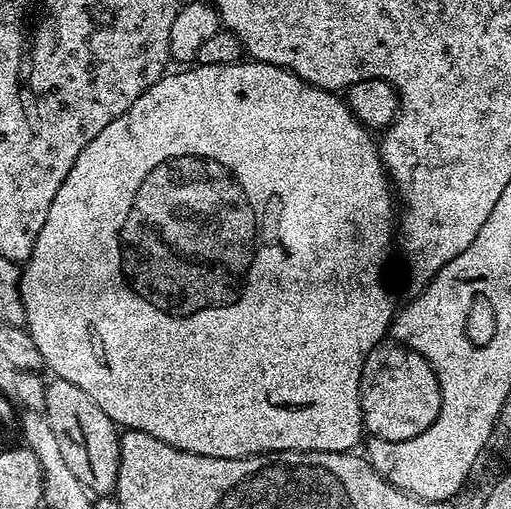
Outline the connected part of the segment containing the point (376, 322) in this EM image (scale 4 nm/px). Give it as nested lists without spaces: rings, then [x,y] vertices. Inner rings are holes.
[[[241,61],[241,62],[238,62],[238,63],[227,63],[227,64],[226,64],[226,65],[214,65],[214,64],[213,64],[213,63],[201,63],[201,64],[199,64],[199,65],[192,65],[192,66],[189,66],[189,67],[188,67],[188,68],[187,68],[187,69],[180,69],[180,72],[178,72],[178,73],[177,73],[177,75],[172,75],[172,74],[173,74],[173,73],[168,73],[168,74],[165,74],[165,76],[164,76],[164,78],[162,78],[162,79],[160,79],[160,80],[158,80],[158,82],[156,82],[156,83],[155,83],[155,85],[154,85],[154,86],[152,86],[152,87],[151,87],[151,88],[150,88],[150,89],[146,89],[146,93],[142,93],[142,97],[138,97],[138,101],[134,101],[134,105],[130,105],[130,109],[129,109],[129,110],[128,110],[128,111],[127,111],[127,112],[126,112],[126,113],[122,113],[122,117],[118,117],[118,118],[117,118],[117,119],[115,119],[115,120],[114,120],[114,121],[110,121],[110,125],[106,125],[106,129],[102,129],[102,133],[98,133],[98,137],[94,137],[94,141],[90,141],[90,145],[86,145],[86,149],[82,149],[82,153],[78,153],[78,161],[74,161],[74,169],[70,169],[70,173],[66,173],[66,181],[62,181],[62,189],[58,189],[58,193],[56,193],[56,194],[55,194],[55,195],[54,195],[54,201],[53,201],[53,202],[52,202],[52,204],[51,204],[51,205],[50,205],[50,213],[46,213],[46,221],[45,221],[45,222],[44,222],[44,224],[43,224],[43,225],[42,225],[42,233],[38,233],[38,241],[37,241],[37,242],[36,242],[36,244],[35,244],[35,245],[34,245],[34,249],[33,249],[33,250],[32,250],[32,256],[30,256],[30,257],[29,257],[29,258],[28,258],[28,262],[27,262],[27,263],[25,263],[25,264],[23,264],[23,267],[22,267],[22,274],[21,274],[21,277],[20,277],[20,296],[21,296],[21,297],[22,297],[22,301],[23,301],[23,302],[24,302],[24,317],[25,317],[25,320],[26,320],[26,329],[27,329],[27,331],[28,331],[28,332],[29,332],[29,333],[31,333],[31,334],[32,334],[32,336],[33,336],[33,337],[34,337],[34,345],[38,345],[38,353],[42,353],[42,357],[43,357],[43,358],[44,358],[44,366],[45,366],[45,368],[47,368],[47,370],[48,370],[48,371],[49,371],[49,372],[50,372],[50,371],[51,371],[51,370],[52,370],[52,371],[53,371],[53,372],[52,372],[52,373],[51,373],[51,374],[52,374],[52,375],[53,375],[53,376],[55,376],[55,378],[57,378],[57,379],[65,379],[65,380],[66,380],[66,381],[70,381],[70,385],[78,385],[78,386],[79,386],[79,387],[80,387],[80,388],[82,388],[82,389],[83,389],[83,390],[84,390],[84,392],[86,392],[86,393],[90,393],[90,397],[94,397],[94,405],[98,405],[98,409],[102,409],[102,413],[106,413],[106,417],[110,417],[110,418],[111,418],[111,419],[113,419],[113,420],[114,420],[114,421],[115,421],[115,423],[116,423],[116,426],[117,426],[117,428],[120,428],[120,429],[127,429],[127,430],[129,430],[129,431],[141,431],[141,432],[142,432],[142,433],[150,433],[150,437],[158,437],[158,441],[166,441],[166,445],[170,445],[170,446],[171,446],[171,447],[173,447],[173,448],[174,448],[174,449],[178,449],[178,450],[179,450],[179,451],[185,451],[185,452],[186,452],[186,453],[194,453],[194,454],[195,454],[195,455],[201,455],[201,456],[202,456],[202,457],[230,457],[230,458],[231,458],[231,459],[237,459],[237,458],[238,458],[238,457],[250,457],[250,456],[251,456],[251,455],[265,455],[265,454],[266,454],[266,453],[270,453],[270,452],[271,452],[271,451],[350,451],[350,452],[355,452],[355,451],[356,451],[356,450],[357,450],[357,448],[359,448],[359,447],[356,447],[356,446],[358,446],[358,445],[359,445],[359,443],[360,443],[360,438],[362,438],[362,439],[361,439],[361,443],[362,443],[362,440],[363,440],[363,439],[364,439],[364,438],[365,438],[365,435],[366,435],[366,428],[365,428],[365,426],[364,426],[364,415],[363,415],[363,410],[362,410],[362,408],[360,408],[360,373],[361,373],[361,371],[362,371],[362,369],[363,369],[363,363],[364,363],[364,362],[365,362],[365,361],[366,361],[366,359],[367,359],[367,355],[368,355],[368,354],[369,354],[369,353],[370,353],[370,351],[371,351],[371,350],[372,350],[372,349],[374,349],[374,348],[375,348],[375,347],[376,347],[376,346],[378,346],[378,345],[379,345],[379,343],[383,343],[383,342],[385,342],[385,339],[386,339],[386,336],[387,336],[387,335],[388,335],[388,334],[389,334],[389,331],[390,331],[390,328],[391,328],[391,325],[392,325],[392,320],[393,320],[393,318],[394,318],[394,306],[393,306],[393,307],[392,307],[392,295],[391,295],[391,293],[390,293],[390,292],[388,292],[388,287],[387,287],[387,285],[386,285],[386,284],[384,284],[384,275],[383,275],[383,273],[382,273],[382,272],[380,272],[380,259],[384,259],[384,258],[386,258],[386,257],[387,257],[387,255],[388,255],[388,246],[390,246],[390,245],[391,245],[391,243],[392,243],[392,246],[393,246],[393,243],[394,243],[394,211],[393,211],[393,215],[392,215],[392,199],[393,199],[393,203],[394,203],[394,191],[393,191],[393,188],[392,188],[392,187],[391,187],[391,186],[390,186],[390,180],[389,180],[389,177],[388,177],[388,172],[387,172],[387,170],[386,170],[386,168],[385,168],[385,166],[384,166],[384,161],[383,161],[383,159],[381,159],[381,158],[380,158],[380,148],[379,148],[379,146],[378,146],[378,143],[377,143],[377,140],[376,140],[376,139],[375,139],[375,138],[374,138],[374,139],[373,139],[373,140],[372,140],[372,135],[373,135],[373,132],[372,132],[372,131],[371,131],[371,130],[369,130],[369,128],[367,128],[367,127],[364,127],[364,126],[363,126],[363,125],[361,125],[361,124],[360,124],[360,123],[359,123],[359,122],[358,122],[358,120],[356,120],[356,114],[355,114],[355,113],[354,113],[354,112],[352,112],[352,111],[351,111],[351,110],[350,110],[350,108],[348,108],[348,104],[347,104],[347,102],[345,102],[345,100],[344,100],[344,99],[343,99],[343,98],[341,98],[341,96],[340,96],[340,99],[339,99],[339,97],[338,97],[338,96],[339,96],[339,94],[336,94],[336,93],[333,93],[333,92],[331,92],[331,91],[324,91],[324,90],[322,90],[322,88],[320,88],[320,87],[315,87],[315,86],[314,86],[314,84],[313,84],[313,83],[307,83],[307,82],[306,82],[306,81],[305,81],[305,80],[304,80],[304,79],[299,79],[299,77],[297,77],[297,76],[296,76],[296,75],[295,75],[295,73],[293,73],[293,72],[292,72],[292,71],[289,71],[289,70],[288,70],[288,68],[287,68],[287,67],[275,67],[275,65],[273,65],[273,64],[272,64],[272,63],[257,63],[257,62],[255,62],[255,61]]]

